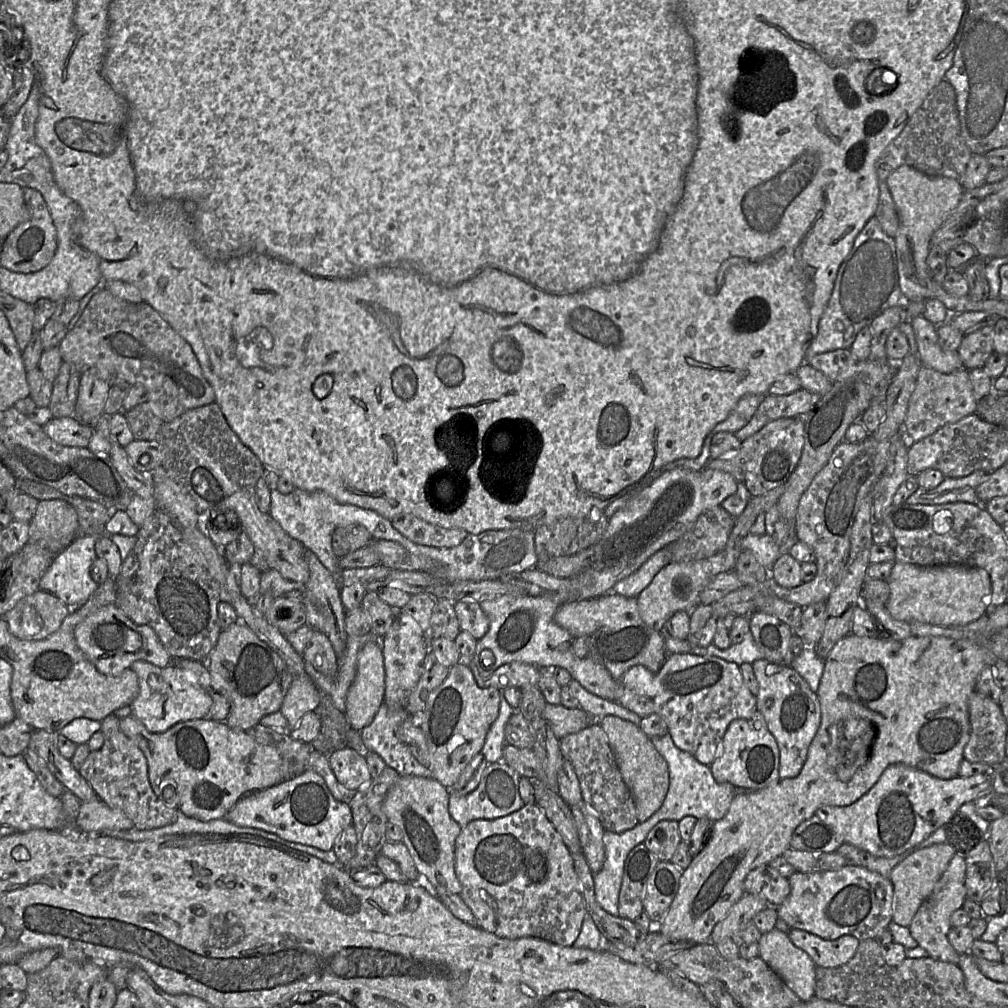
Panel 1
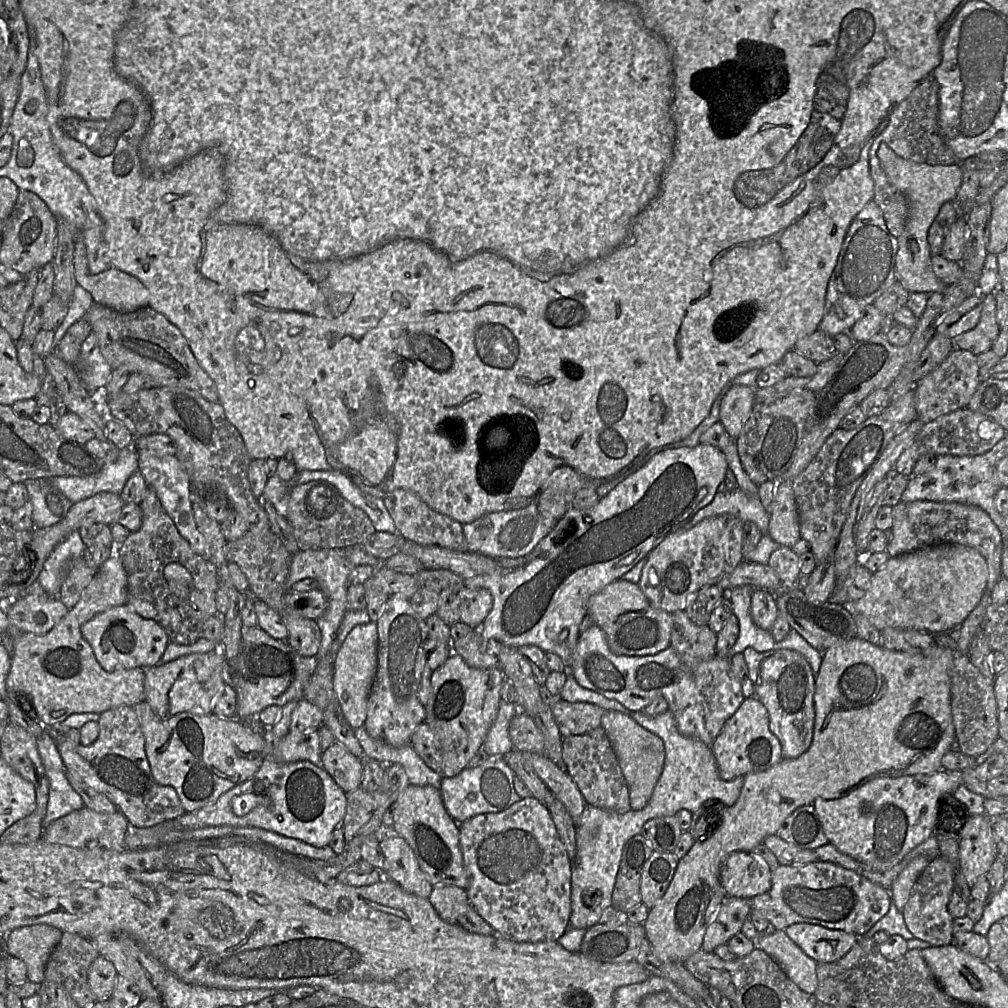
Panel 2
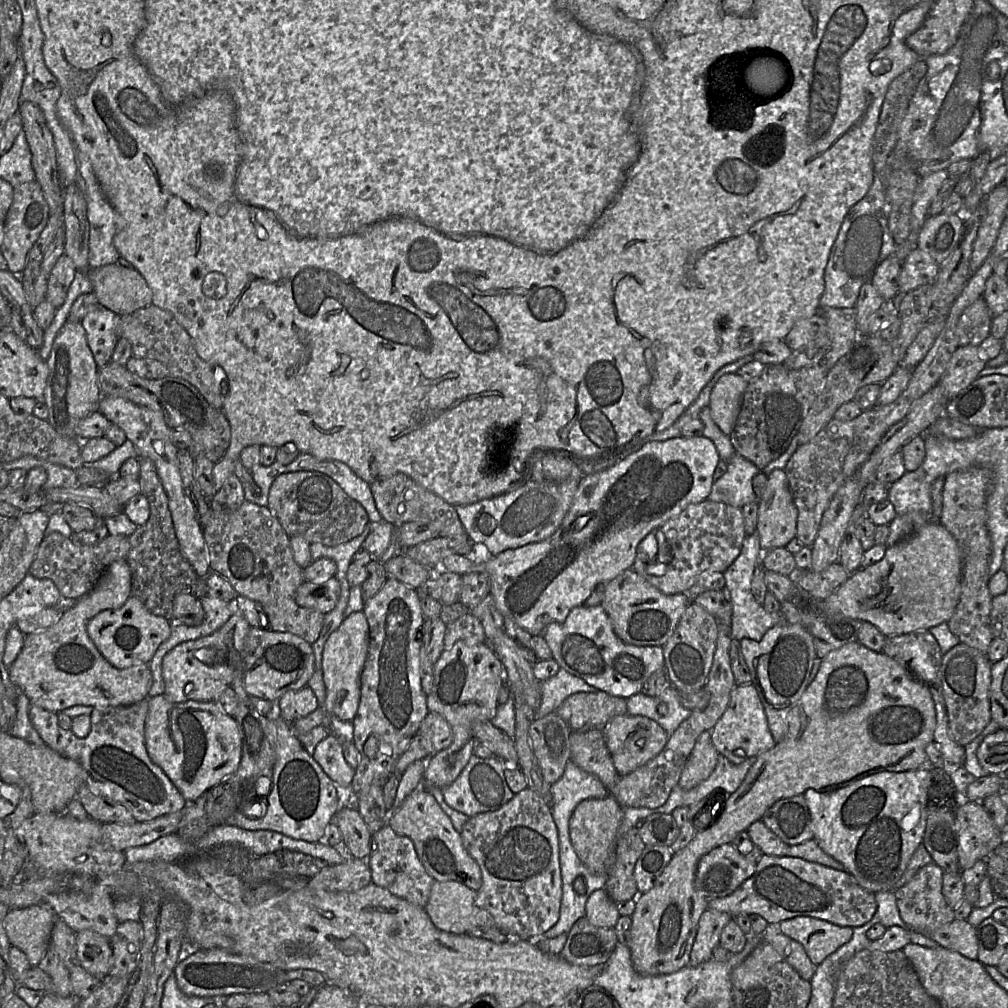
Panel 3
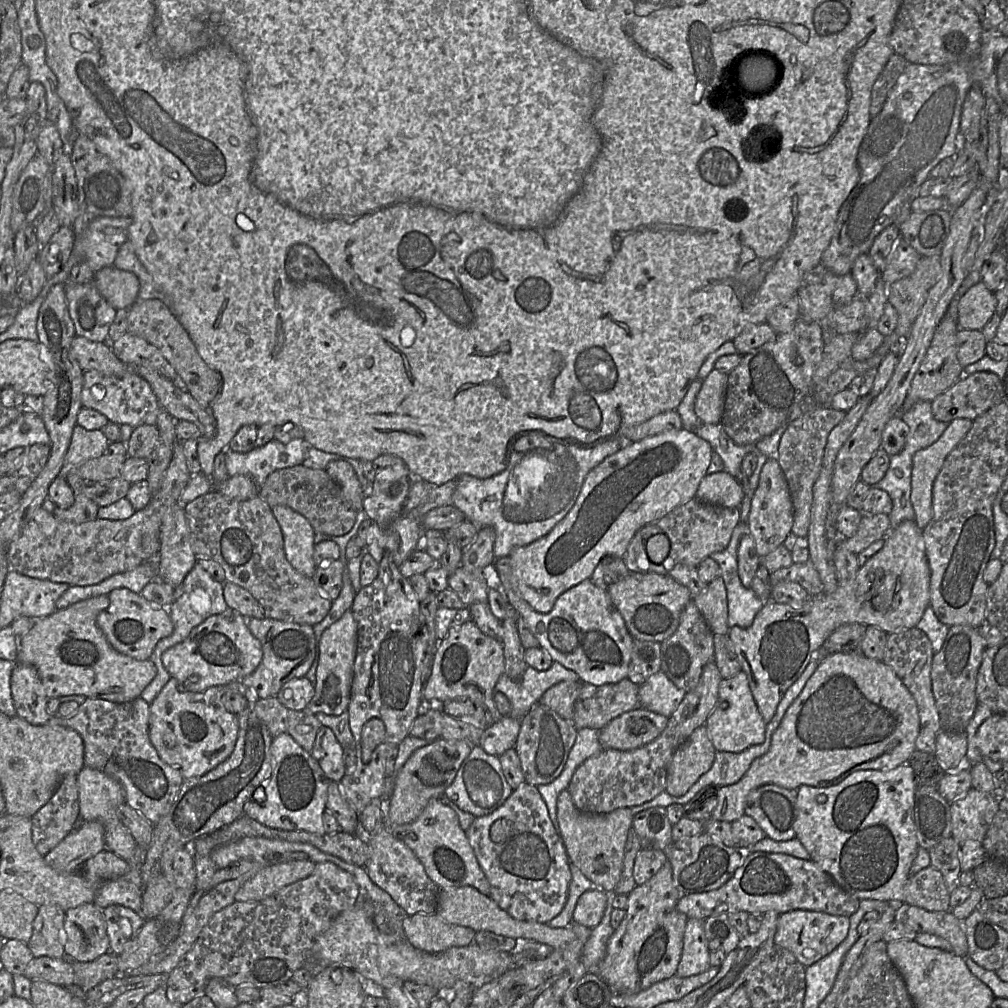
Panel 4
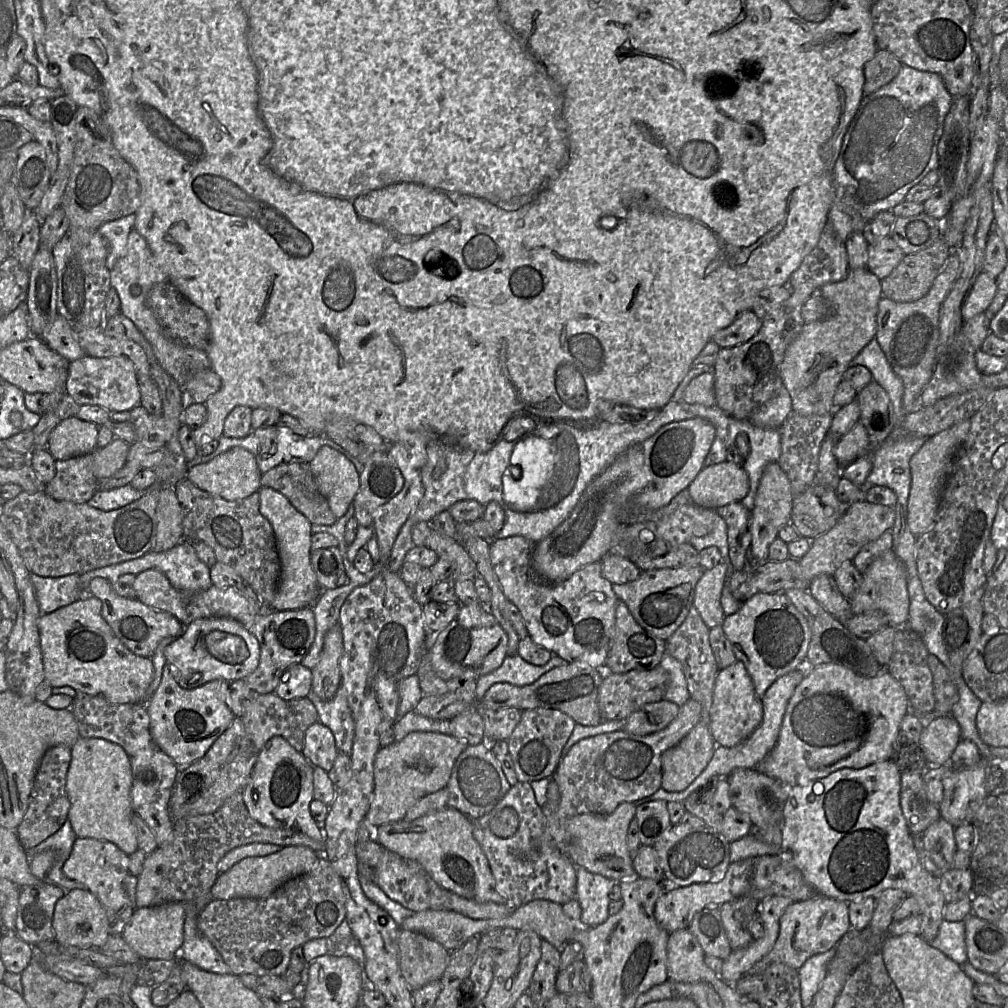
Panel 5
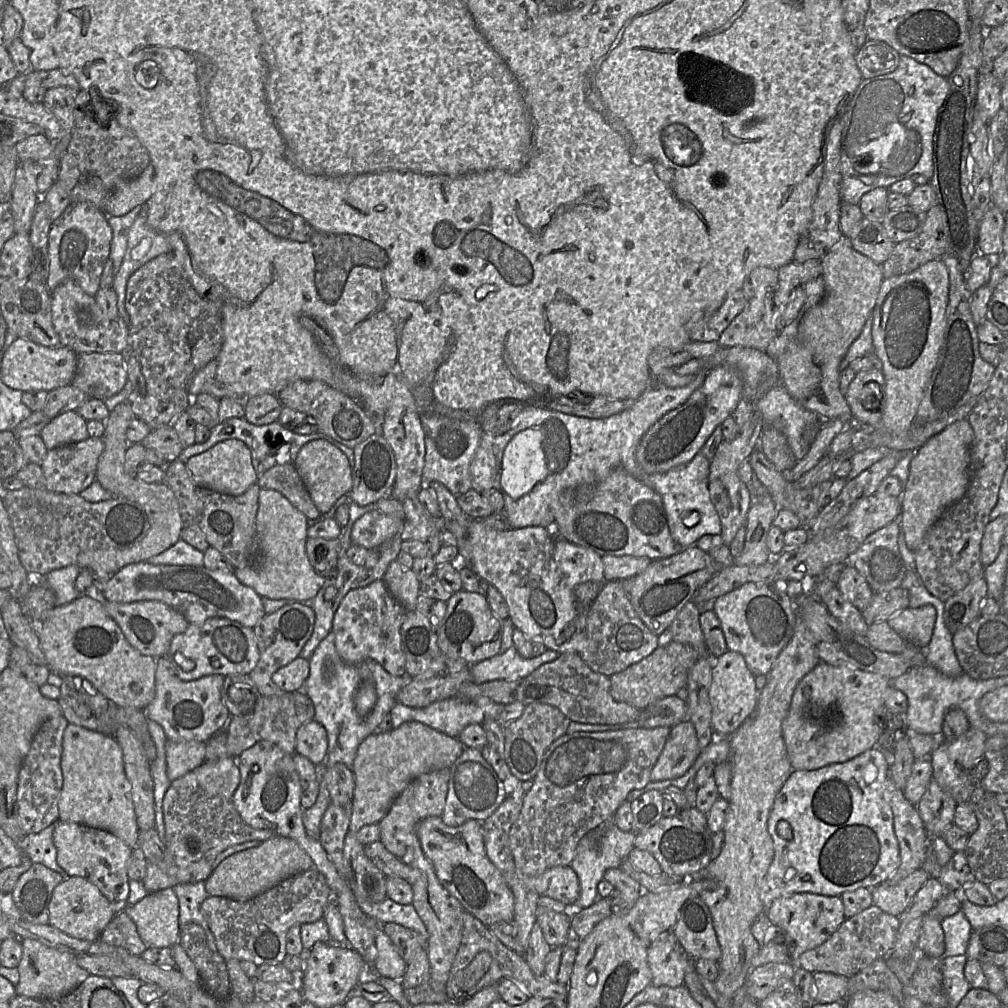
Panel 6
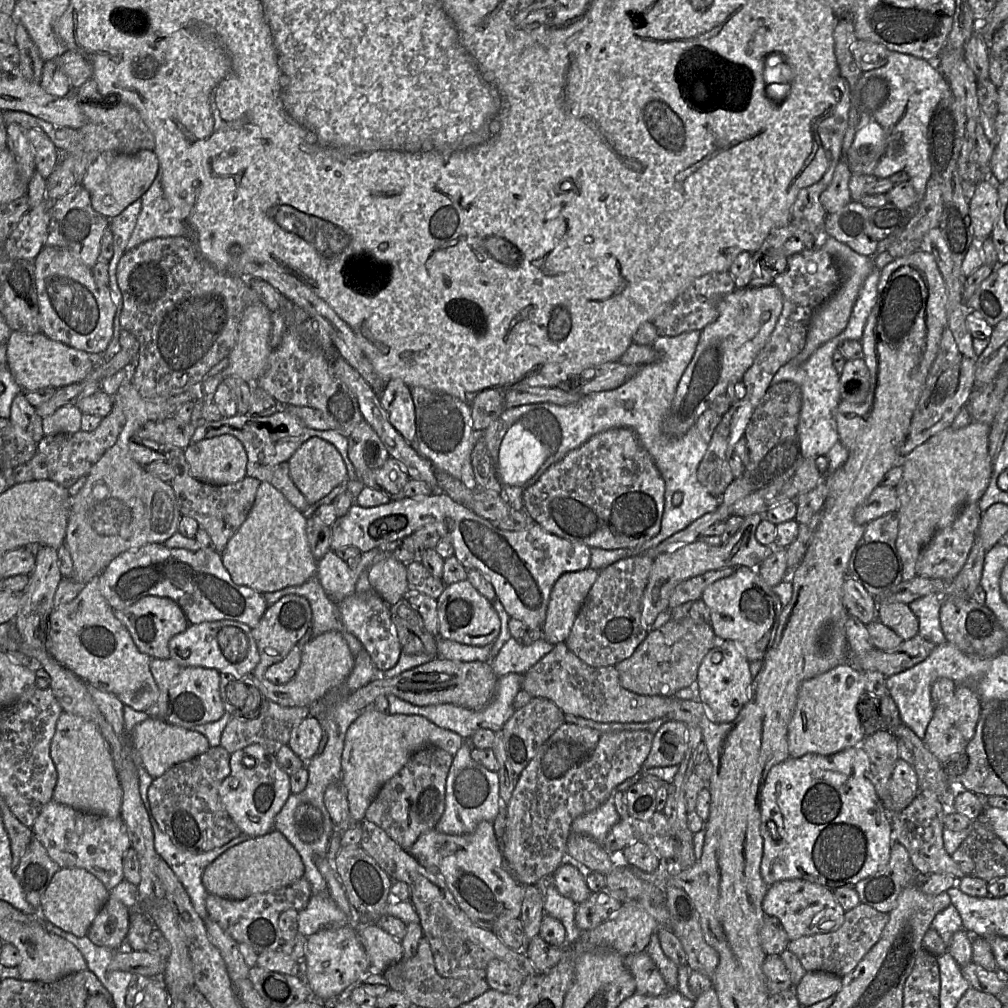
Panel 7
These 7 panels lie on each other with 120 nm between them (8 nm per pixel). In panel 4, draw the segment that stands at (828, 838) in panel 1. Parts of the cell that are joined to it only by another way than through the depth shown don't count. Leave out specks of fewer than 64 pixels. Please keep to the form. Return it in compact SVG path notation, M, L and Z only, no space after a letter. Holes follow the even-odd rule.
M766 784L750 792L745 815L752 817L768 838L776 841L792 840L796 837L796 798L796 790Z

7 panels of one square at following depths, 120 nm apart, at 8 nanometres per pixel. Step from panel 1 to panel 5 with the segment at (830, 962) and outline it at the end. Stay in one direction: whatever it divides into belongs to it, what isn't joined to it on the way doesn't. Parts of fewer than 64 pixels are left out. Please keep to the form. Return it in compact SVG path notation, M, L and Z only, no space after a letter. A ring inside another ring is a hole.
M820 895L790 904L780 918L779 935L772 950L755 963L747 975L762 974L772 963L784 963L798 970L810 957L833 949L850 930L848 904Z

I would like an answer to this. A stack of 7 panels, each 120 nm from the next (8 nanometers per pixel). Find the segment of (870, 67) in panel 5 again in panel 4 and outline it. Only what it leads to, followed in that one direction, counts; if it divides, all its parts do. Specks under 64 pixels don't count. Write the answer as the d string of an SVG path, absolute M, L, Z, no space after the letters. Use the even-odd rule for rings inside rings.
M892 54L877 77L871 90L870 114L876 116L882 109L890 90L909 63L900 55Z

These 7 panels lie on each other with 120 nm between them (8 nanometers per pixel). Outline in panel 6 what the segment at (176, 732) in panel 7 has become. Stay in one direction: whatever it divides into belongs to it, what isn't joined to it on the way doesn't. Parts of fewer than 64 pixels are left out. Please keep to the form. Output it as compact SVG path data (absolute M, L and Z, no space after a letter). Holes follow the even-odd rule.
M173 741L165 744L166 771L170 781L190 772L204 762L206 743L201 741Z

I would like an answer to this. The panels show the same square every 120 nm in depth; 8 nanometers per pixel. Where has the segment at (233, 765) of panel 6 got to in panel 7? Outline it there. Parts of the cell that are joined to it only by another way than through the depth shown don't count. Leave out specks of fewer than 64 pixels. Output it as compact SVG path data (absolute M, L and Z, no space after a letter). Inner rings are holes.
M221 745L211 747L204 753L170 767L162 776L155 778L148 788L150 809L159 828L179 847L193 853L204 853L221 847L242 834L239 827L225 810L219 787L230 774L230 753Z

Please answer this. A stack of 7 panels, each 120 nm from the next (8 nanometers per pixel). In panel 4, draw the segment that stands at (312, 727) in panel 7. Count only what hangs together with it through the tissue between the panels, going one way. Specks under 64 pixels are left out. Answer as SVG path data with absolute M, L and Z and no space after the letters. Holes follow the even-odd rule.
M321 727L310 754L318 762L327 778L339 783L346 774L343 747L328 727Z

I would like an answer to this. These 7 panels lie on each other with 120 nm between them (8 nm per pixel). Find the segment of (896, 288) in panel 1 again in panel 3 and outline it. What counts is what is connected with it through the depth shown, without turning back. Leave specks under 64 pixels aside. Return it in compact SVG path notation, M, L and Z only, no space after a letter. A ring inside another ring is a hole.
M874 171L870 189L848 211L831 248L824 271L824 291L819 302L820 312L821 309L829 307L855 307L860 288L863 284L871 282L879 264L895 253L896 245L888 227L884 186L879 174Z

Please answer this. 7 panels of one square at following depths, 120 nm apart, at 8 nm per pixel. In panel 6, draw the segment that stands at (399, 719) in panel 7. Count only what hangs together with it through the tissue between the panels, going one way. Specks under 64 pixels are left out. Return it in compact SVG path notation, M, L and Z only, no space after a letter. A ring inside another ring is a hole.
M408 721L390 731L374 732L364 738L357 747L351 769L355 777L355 788L351 800L352 812L349 832L357 832L366 824L378 823L389 811L394 799L407 785L421 774L449 768L462 754L464 745L457 737L451 737L421 722Z

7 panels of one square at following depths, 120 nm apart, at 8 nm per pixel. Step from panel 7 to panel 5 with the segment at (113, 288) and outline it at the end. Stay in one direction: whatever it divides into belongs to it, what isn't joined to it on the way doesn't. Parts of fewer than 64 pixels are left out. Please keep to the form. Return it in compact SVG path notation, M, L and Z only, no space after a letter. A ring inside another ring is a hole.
M136 214L105 222L98 229L99 234L107 241L108 255L106 266L111 271L119 258L123 255L130 231L134 228Z

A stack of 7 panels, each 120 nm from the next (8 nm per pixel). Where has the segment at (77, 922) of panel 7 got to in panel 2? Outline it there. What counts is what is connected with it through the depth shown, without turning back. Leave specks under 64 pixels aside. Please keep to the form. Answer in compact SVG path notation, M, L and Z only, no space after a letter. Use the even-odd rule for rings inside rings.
M99 955L88 969L88 983L96 1001L109 1001L116 986L118 973L114 964Z

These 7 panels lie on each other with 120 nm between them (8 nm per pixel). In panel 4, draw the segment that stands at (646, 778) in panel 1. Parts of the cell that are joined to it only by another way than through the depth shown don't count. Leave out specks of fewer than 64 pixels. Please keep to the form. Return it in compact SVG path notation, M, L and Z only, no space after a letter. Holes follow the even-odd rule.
M642 707L623 713L600 730L603 749L633 750L655 740L669 718Z

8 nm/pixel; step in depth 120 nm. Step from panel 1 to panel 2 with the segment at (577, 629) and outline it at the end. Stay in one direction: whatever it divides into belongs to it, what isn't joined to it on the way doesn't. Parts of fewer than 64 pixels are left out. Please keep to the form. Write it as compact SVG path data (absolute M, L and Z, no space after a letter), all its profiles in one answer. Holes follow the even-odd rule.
M621 578L613 581L589 599L587 614L604 631L616 655L654 655L670 646L673 614L652 607L639 584Z

